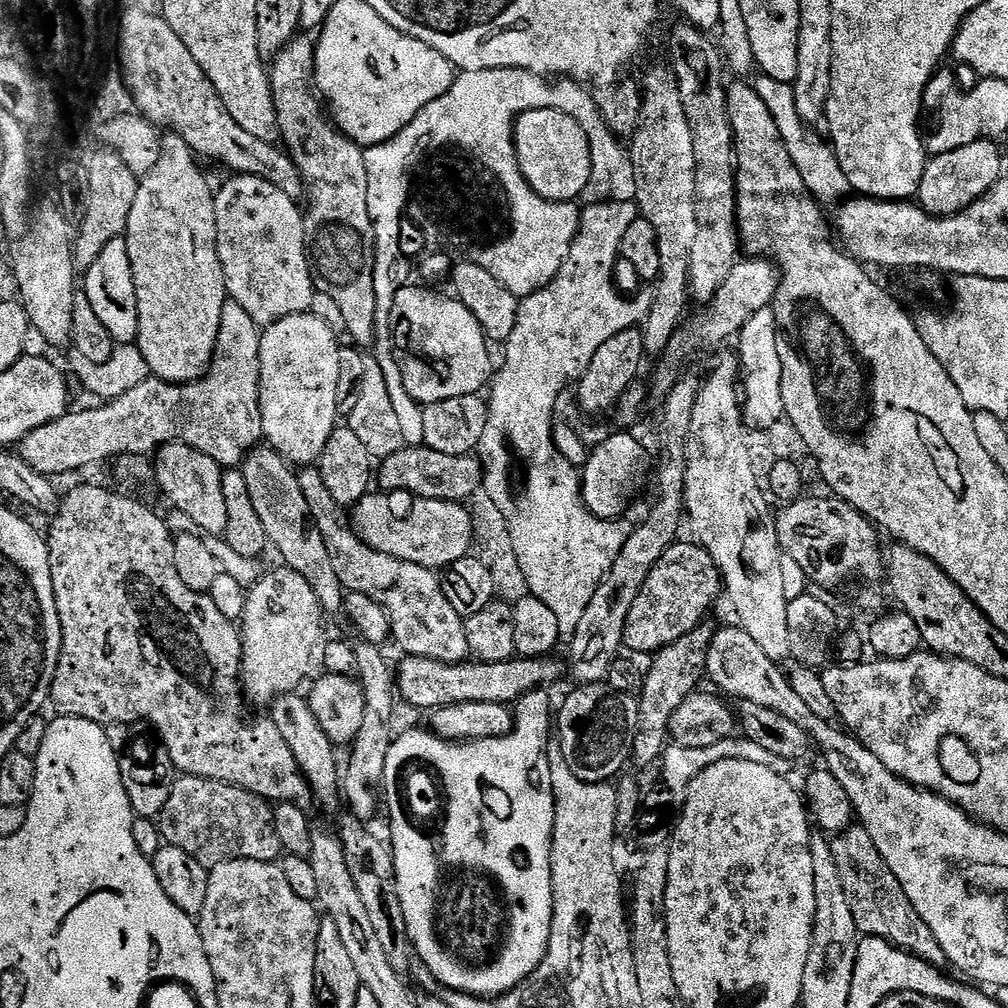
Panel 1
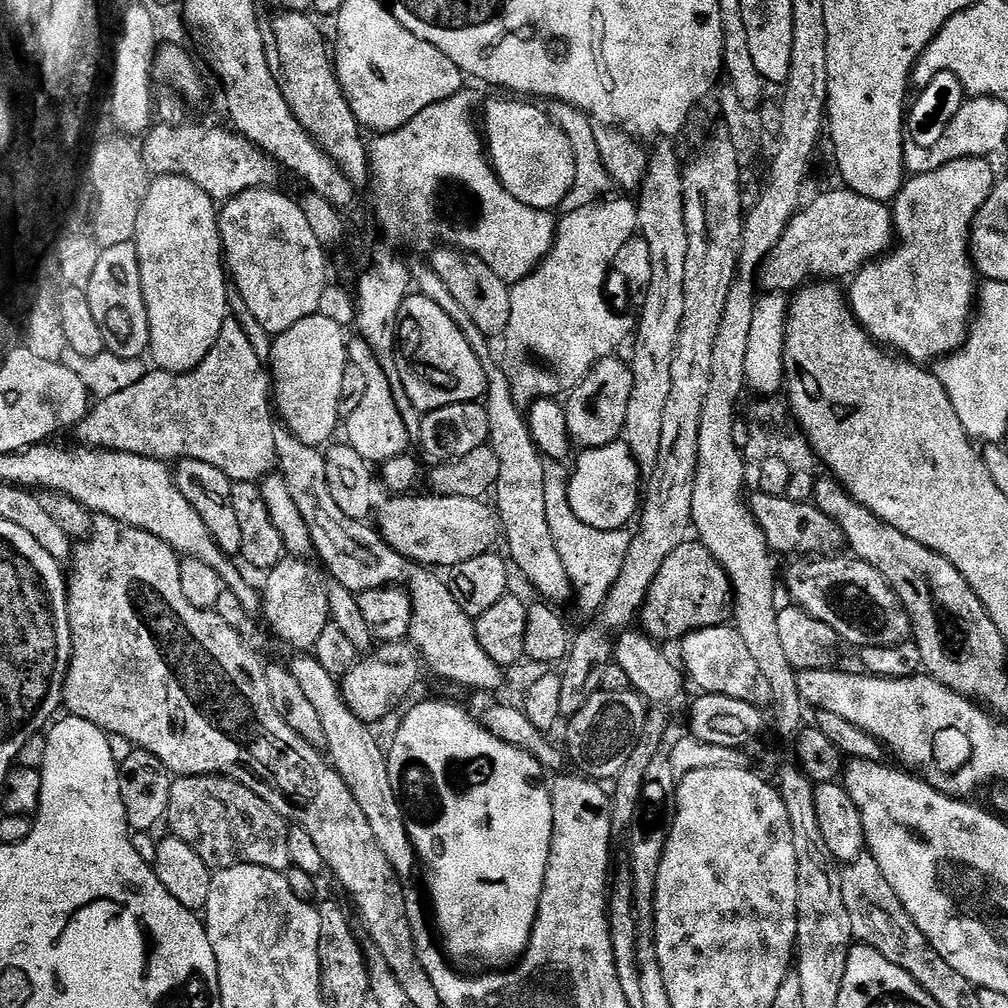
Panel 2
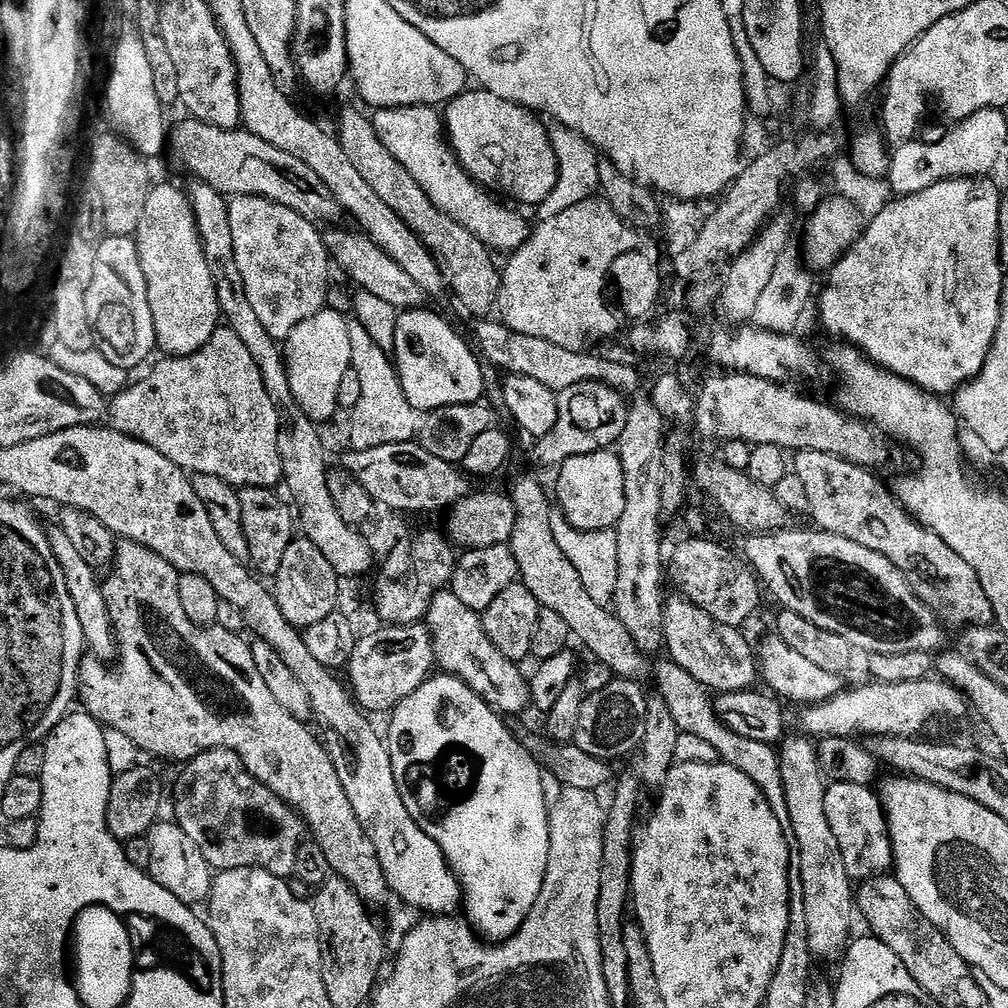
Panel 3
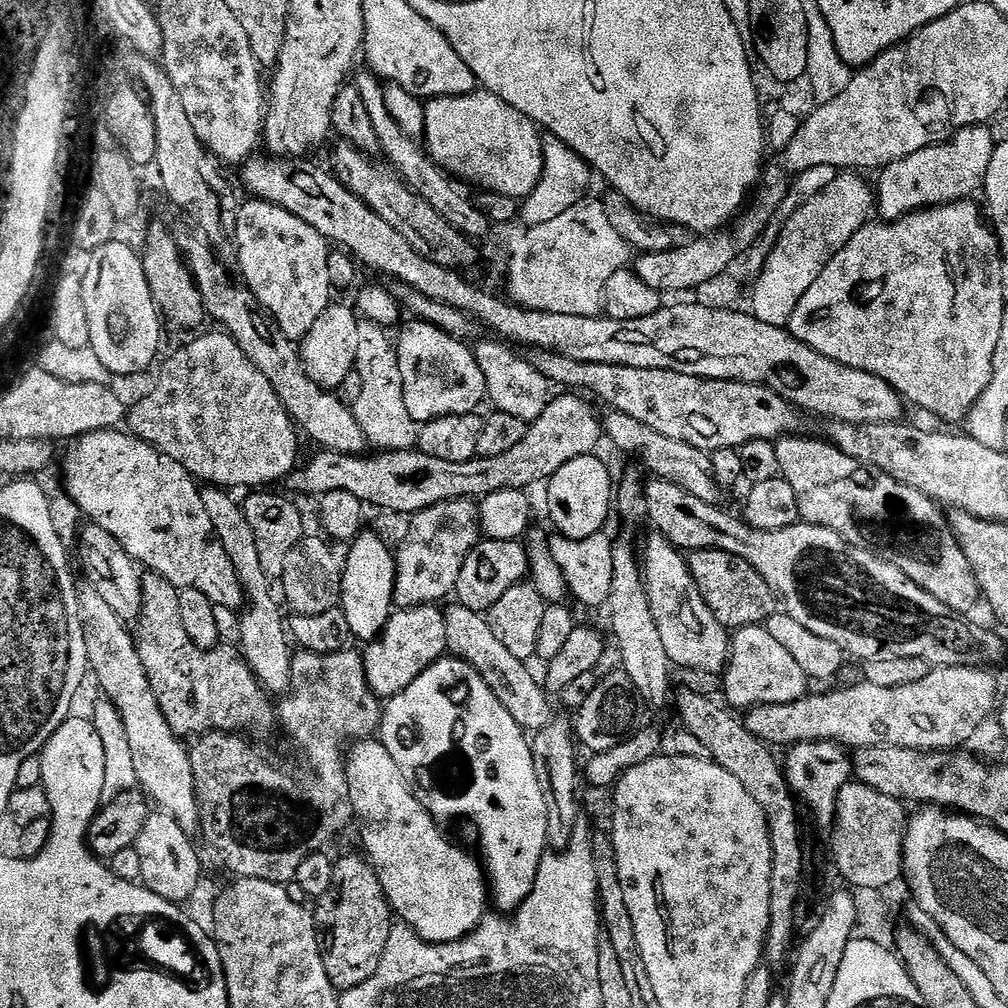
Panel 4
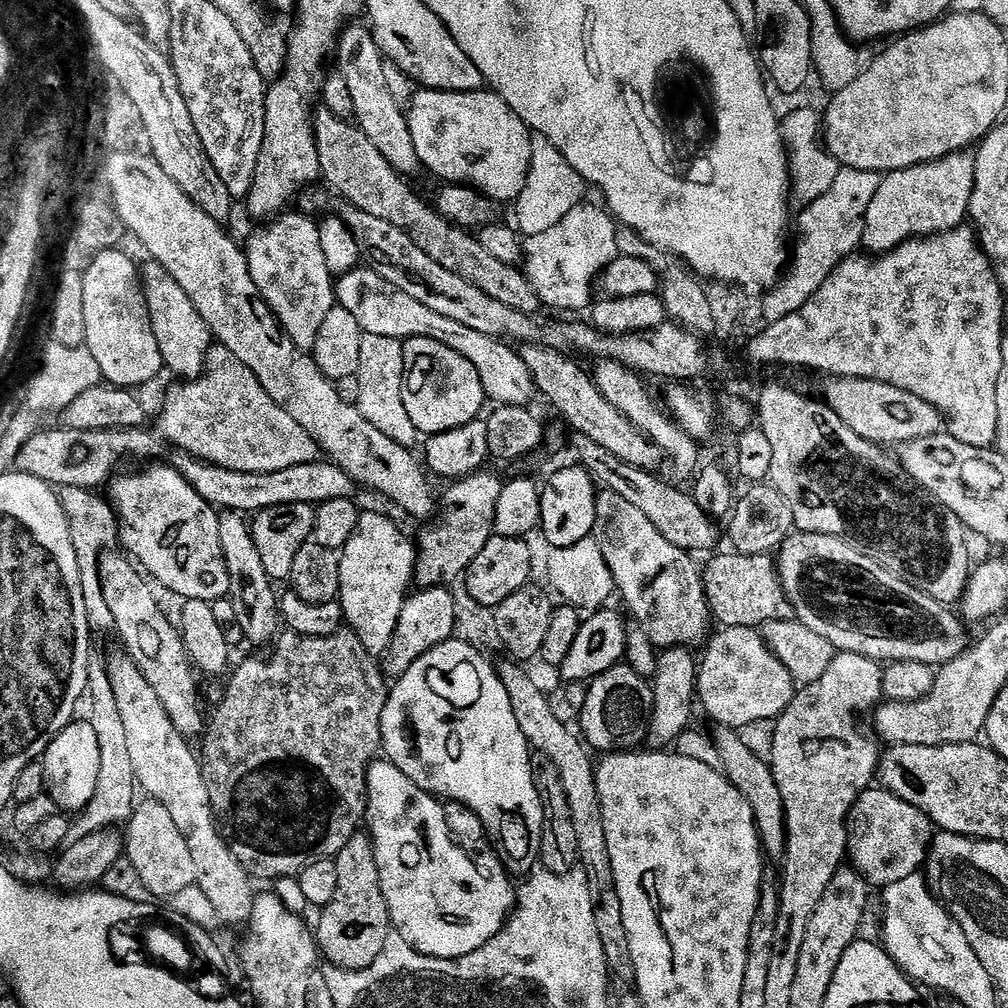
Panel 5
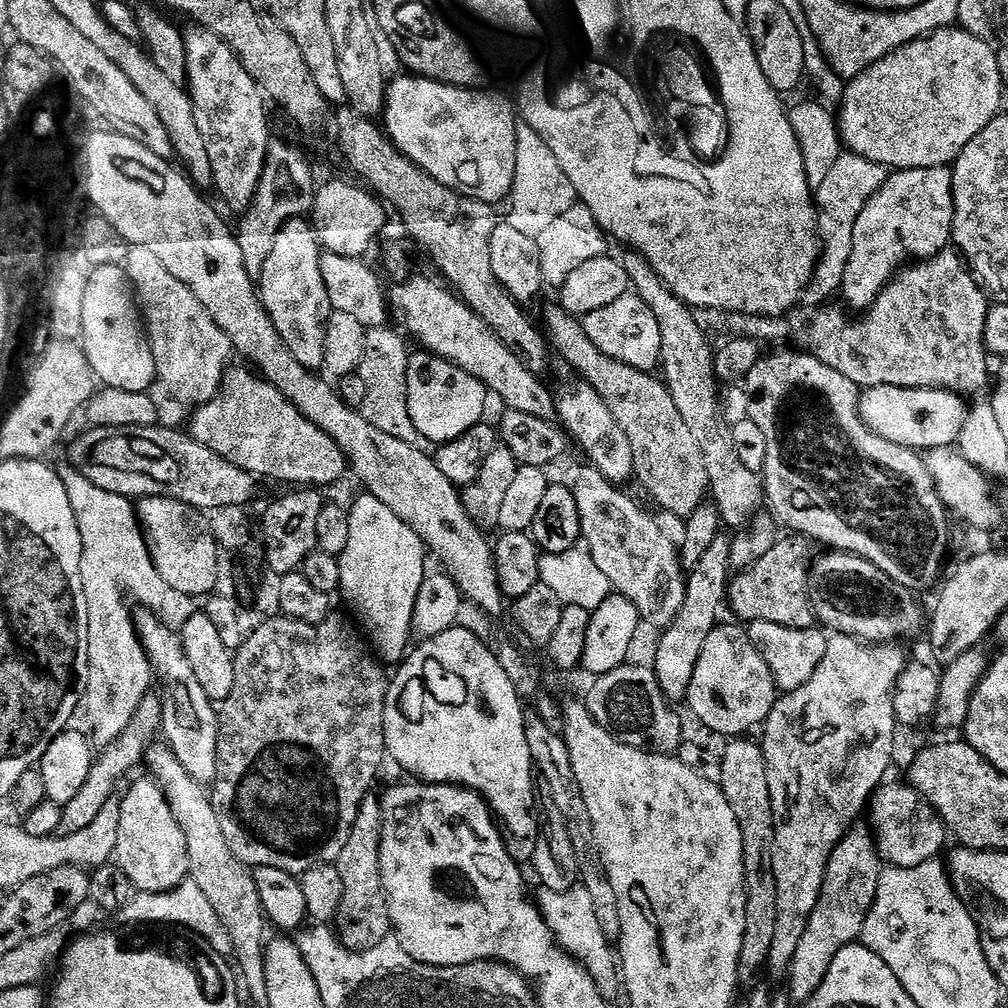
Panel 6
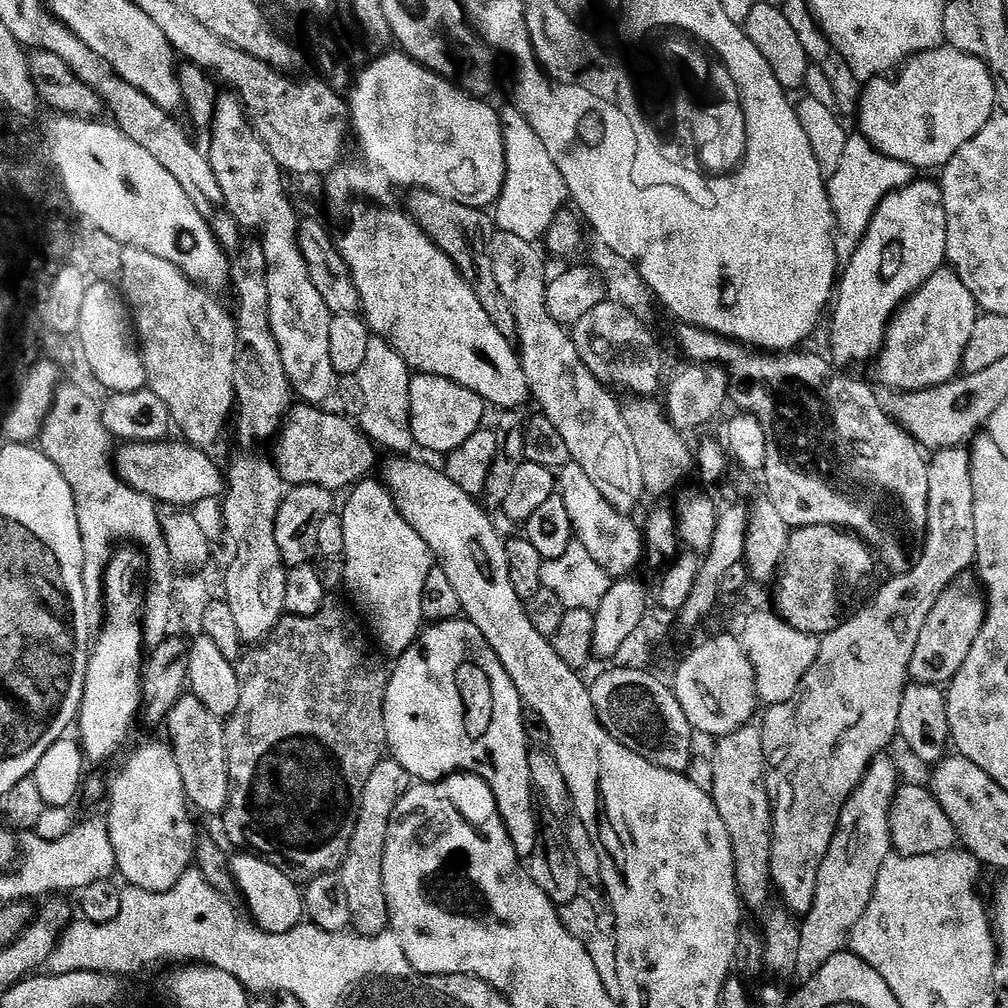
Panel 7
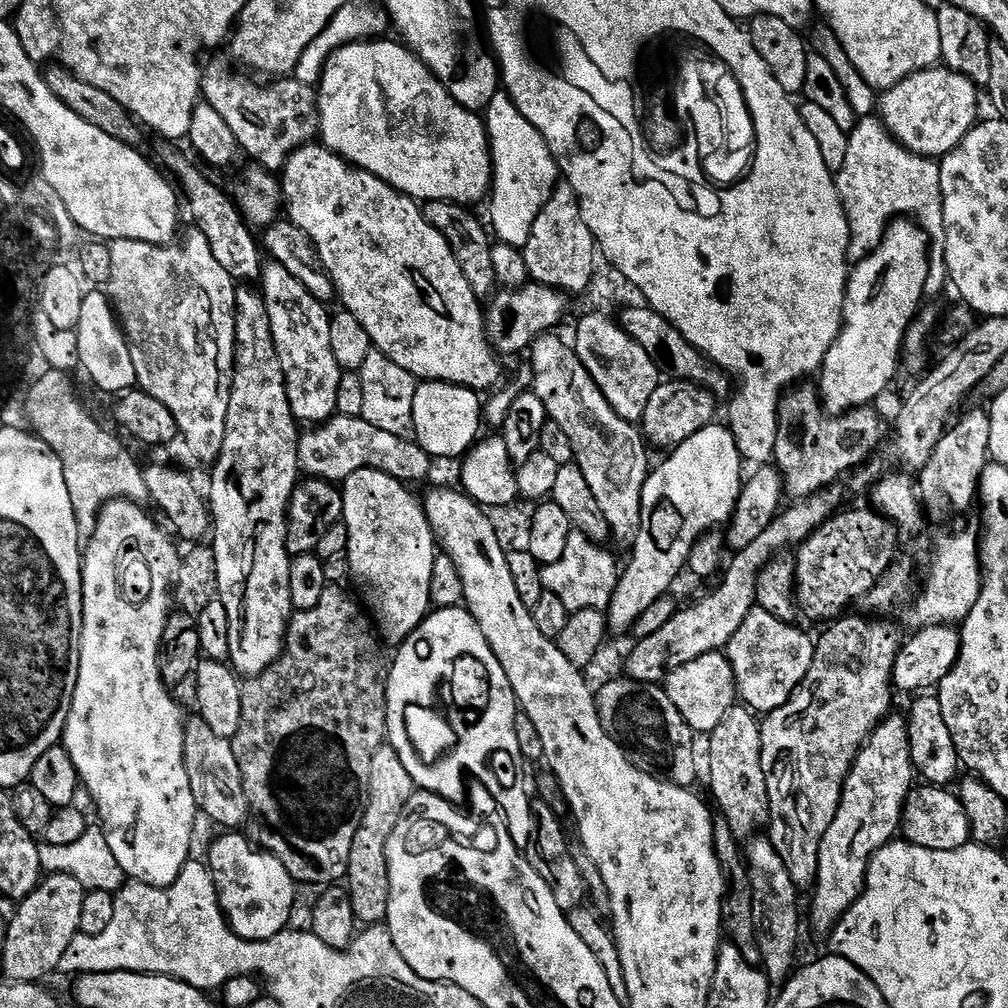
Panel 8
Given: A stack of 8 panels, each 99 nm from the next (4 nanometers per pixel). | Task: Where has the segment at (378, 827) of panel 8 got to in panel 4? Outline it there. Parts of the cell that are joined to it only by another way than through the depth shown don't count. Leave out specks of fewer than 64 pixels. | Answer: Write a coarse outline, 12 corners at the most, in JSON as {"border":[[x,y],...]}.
{"border":[[363,855],[337,859],[315,901],[326,974],[362,986],[394,913]]}

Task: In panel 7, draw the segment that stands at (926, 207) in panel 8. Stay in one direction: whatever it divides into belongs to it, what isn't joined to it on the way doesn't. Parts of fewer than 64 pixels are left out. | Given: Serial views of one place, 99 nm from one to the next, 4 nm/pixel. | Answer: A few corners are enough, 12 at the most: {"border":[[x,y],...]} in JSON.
{"border":[[849,135],[827,180],[836,258],[858,250],[876,207],[914,169]]}

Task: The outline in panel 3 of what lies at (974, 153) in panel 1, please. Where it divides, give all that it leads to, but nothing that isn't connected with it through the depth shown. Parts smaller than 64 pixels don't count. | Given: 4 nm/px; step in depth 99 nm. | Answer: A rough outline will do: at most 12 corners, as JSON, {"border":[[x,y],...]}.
{"border":[[938,182],[869,219],[820,324],[951,397],[998,334],[1002,193]]}

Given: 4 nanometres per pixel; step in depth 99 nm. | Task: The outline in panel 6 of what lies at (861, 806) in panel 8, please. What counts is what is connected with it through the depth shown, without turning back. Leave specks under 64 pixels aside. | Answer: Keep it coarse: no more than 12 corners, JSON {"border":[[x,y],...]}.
{"border":[[853,824],[830,854],[786,995],[804,1005],[838,950],[860,940],[880,851]]}

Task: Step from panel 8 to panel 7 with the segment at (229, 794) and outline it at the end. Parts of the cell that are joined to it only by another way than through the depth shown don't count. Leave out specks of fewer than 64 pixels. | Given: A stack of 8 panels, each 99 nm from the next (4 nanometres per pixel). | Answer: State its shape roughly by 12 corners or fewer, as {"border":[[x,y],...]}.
{"border":[[191,694],[166,721],[193,809],[228,807],[225,721]]}

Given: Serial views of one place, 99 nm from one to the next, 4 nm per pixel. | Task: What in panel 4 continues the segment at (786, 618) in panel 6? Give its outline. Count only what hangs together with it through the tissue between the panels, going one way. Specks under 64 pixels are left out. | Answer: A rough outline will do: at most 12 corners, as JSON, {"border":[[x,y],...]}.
{"border":[[711,548],[687,562],[725,628],[763,625],[775,594],[748,560]]}

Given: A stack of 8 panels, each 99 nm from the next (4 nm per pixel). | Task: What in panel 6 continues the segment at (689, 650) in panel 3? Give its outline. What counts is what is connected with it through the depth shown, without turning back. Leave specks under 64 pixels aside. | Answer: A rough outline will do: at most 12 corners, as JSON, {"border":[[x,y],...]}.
{"border":[[591,466],[570,484],[613,589],[663,630],[682,610],[677,545]]}

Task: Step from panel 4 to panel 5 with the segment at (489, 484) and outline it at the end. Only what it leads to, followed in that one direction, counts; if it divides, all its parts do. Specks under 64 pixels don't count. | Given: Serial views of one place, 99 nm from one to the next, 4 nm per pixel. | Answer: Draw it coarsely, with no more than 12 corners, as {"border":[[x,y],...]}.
{"border":[[181,451],[171,467],[217,510],[255,514],[351,497],[324,458],[246,474]]}

